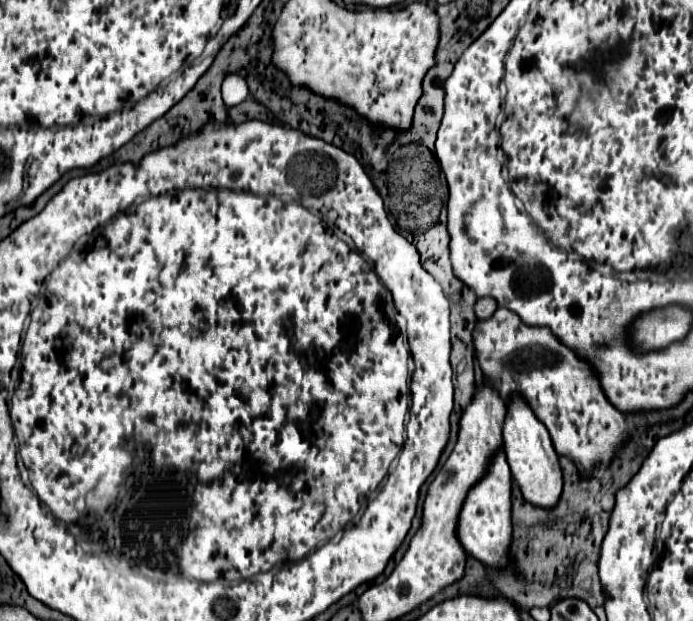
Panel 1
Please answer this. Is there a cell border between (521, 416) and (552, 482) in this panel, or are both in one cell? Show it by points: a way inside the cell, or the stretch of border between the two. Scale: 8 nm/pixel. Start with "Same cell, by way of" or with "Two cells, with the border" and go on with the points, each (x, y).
Same cell, by way of (550, 478)

